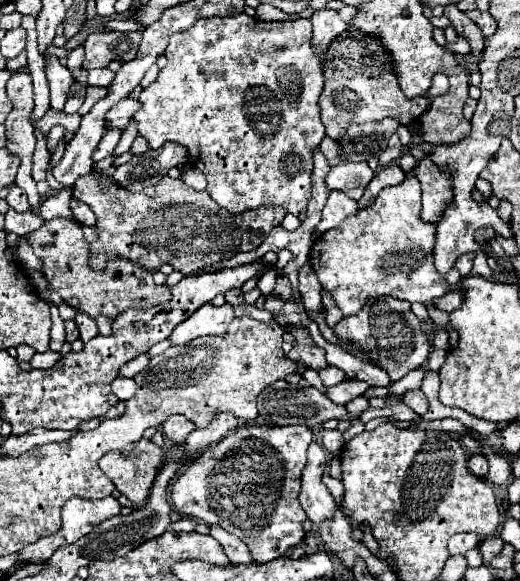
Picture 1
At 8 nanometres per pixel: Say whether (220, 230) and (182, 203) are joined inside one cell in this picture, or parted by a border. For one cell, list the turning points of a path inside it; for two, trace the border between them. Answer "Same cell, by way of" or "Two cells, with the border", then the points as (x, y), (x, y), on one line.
Same cell, by way of (194, 228)

